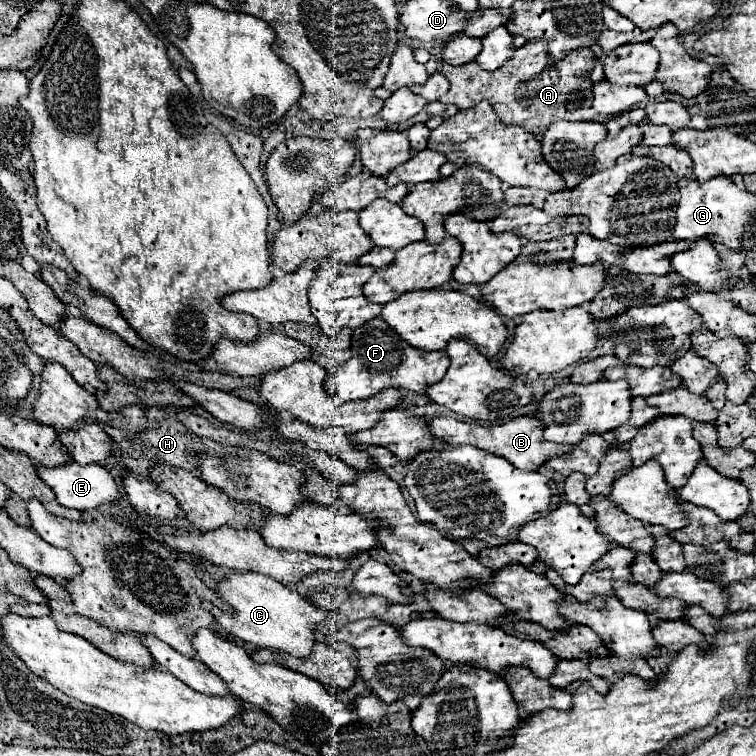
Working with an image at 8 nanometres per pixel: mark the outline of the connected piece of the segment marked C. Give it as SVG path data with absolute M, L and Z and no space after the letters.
M243 571L243 573L231 573L225 581L219 583L217 595L233 607L235 613L227 613L221 609L215 609L213 605L205 603L203 607L213 613L217 619L217 625L225 629L227 633L235 635L241 641L253 643L255 647L267 647L275 651L285 651L293 657L309 657L315 645L315 627L317 623L325 621L329 613L323 609L311 605L305 601L295 589L289 589L275 581L273 577L255 573L255 571Z

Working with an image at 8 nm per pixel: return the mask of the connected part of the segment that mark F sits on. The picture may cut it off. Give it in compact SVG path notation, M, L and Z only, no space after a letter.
M381 317L371 319L353 331L351 353L353 357L345 365L341 365L335 375L327 377L329 389L333 389L341 401L367 399L389 387L423 391L425 387L439 383L449 369L449 357L445 351L429 353L411 347Z

